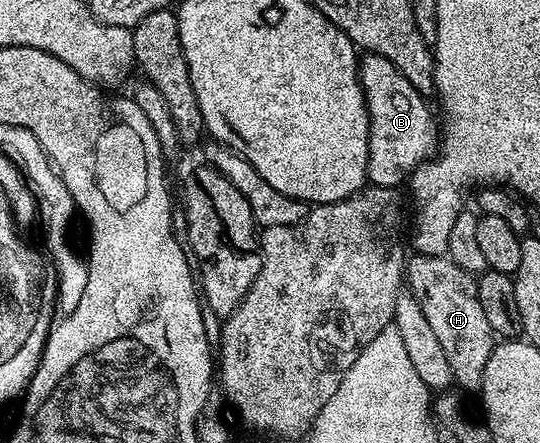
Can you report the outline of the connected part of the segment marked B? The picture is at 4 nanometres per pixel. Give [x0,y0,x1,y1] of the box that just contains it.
[359,52,437,187]

